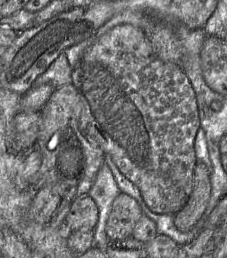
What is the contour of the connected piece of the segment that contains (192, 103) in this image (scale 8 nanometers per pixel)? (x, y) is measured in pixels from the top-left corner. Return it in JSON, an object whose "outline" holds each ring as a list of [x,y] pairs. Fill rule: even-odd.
{"outline":[[[121,24],[99,36],[85,50],[78,63],[72,68],[72,85],[76,88],[82,103],[82,112],[79,120],[81,132],[90,141],[96,142],[105,154],[111,156],[123,175],[138,187],[143,200],[152,212],[169,215],[179,212],[186,205],[193,190],[194,168],[198,162],[194,141],[200,128],[196,94],[185,71],[173,63],[165,63],[160,60],[140,28],[131,24]]]}

